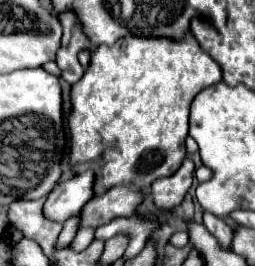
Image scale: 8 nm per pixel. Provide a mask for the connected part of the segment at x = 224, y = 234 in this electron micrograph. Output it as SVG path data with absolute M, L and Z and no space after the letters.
M204 212L204 226L218 238L218 242L230 250L230 240L232 240L232 228L224 222L224 218L212 214L212 212Z

